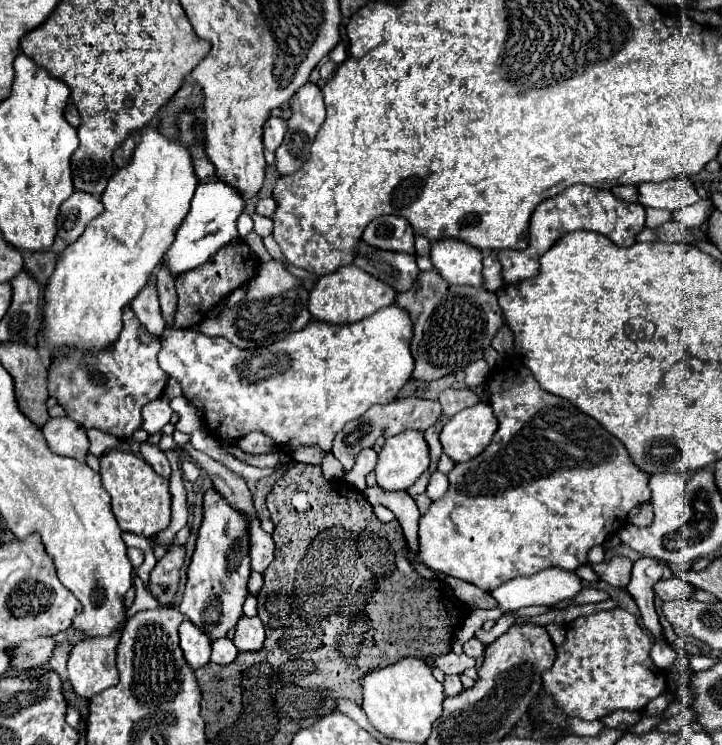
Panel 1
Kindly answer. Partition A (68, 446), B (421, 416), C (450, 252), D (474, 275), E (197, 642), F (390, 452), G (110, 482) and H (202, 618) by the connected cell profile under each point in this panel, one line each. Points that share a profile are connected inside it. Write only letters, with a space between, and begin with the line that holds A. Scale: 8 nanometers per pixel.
A
B
C D
E
F
G
H

